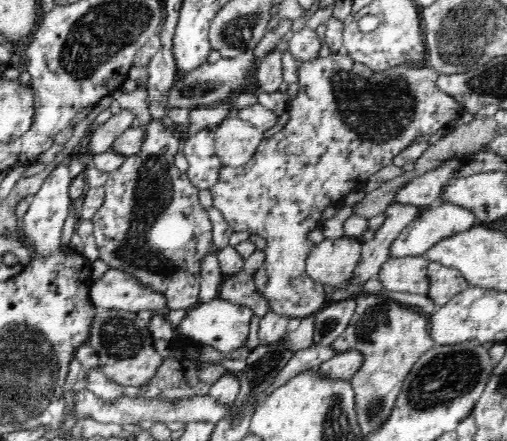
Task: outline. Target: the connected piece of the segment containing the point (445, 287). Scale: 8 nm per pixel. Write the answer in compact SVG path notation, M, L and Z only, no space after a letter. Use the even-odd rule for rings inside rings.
M429 261L428 277L428 295L436 308L448 304L454 296L470 287L470 283L461 271L438 262Z

